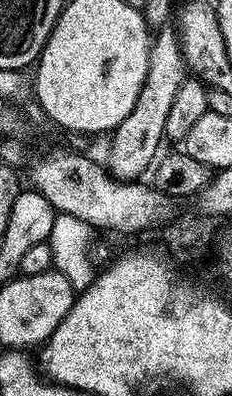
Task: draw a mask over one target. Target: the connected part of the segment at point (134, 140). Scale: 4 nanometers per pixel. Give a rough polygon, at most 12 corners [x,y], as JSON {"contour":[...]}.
{"contour":[[157,27],[148,76],[112,131],[108,169],[141,179],[159,157],[188,69],[177,29]]}

